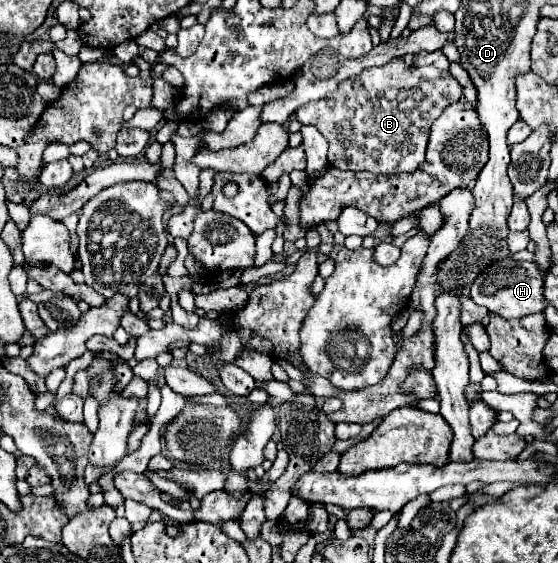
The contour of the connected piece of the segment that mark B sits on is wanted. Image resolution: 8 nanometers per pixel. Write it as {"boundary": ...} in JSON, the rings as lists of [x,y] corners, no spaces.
{"boundary":[[[396,58],[380,68],[362,70],[358,76],[342,82],[336,92],[296,110],[300,124],[316,126],[322,136],[330,142],[328,164],[340,170],[368,170],[372,174],[398,174],[414,172],[426,156],[428,134],[434,120],[442,110],[462,98],[462,86],[450,72],[438,70],[434,66],[406,66],[404,58]]]}

